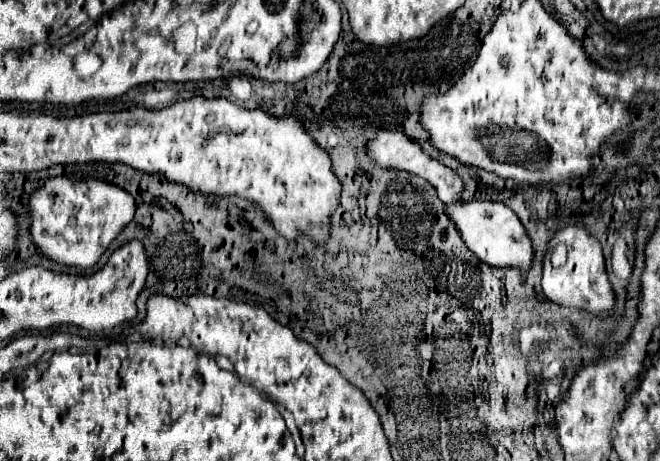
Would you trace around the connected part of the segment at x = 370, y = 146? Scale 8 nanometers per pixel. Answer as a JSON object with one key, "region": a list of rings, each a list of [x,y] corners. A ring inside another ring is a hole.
{"region":[[[378,129],[378,131],[374,133],[374,137],[366,141],[366,155],[368,155],[368,159],[372,161],[374,167],[400,169],[400,171],[408,171],[408,173],[412,173],[412,175],[418,175],[418,177],[426,179],[426,181],[436,189],[440,201],[444,201],[444,203],[448,203],[448,201],[452,201],[452,199],[456,199],[456,197],[462,195],[464,185],[462,185],[460,177],[458,177],[450,167],[446,167],[446,165],[438,163],[436,159],[428,157],[428,155],[420,149],[420,145],[418,145],[416,141],[408,139],[402,131],[396,131],[396,129]]]}

